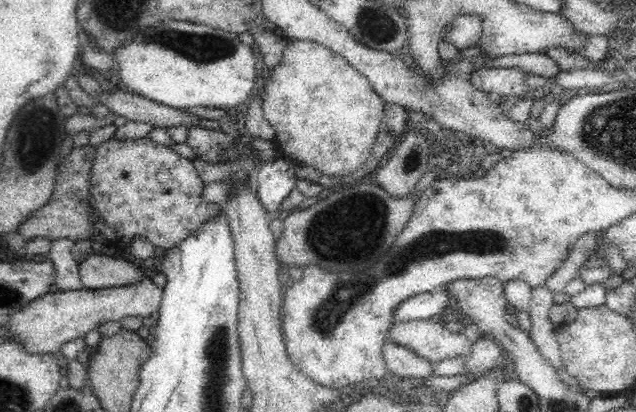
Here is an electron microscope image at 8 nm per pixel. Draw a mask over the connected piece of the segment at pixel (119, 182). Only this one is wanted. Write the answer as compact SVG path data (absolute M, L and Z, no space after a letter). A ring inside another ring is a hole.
M149 137L129 140L108 139L96 146L96 157L89 172L88 189L94 200L93 206L102 220L115 229L117 245L128 247L135 236L149 240L151 244L169 250L177 246L185 236L195 232L206 219L213 219L223 206L201 202L203 181L193 169L190 159L177 155L167 145L159 145Z

